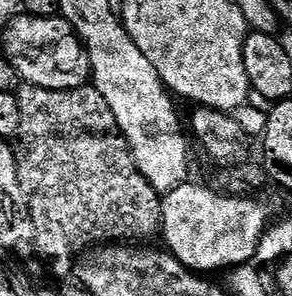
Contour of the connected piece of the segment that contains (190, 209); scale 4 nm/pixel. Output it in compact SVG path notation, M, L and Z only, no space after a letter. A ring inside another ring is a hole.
M194 182L178 185L160 199L160 231L167 234L166 247L188 271L199 274L246 263L272 223L275 212L267 200L255 196L236 197L215 193ZM273 217L273 218L272 218ZM171 247L171 248L170 248Z

